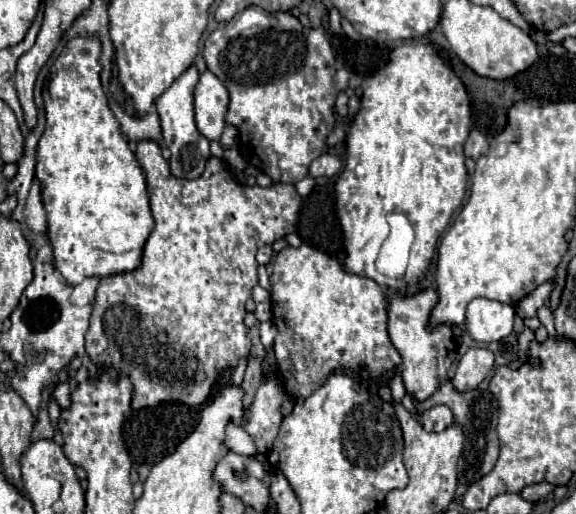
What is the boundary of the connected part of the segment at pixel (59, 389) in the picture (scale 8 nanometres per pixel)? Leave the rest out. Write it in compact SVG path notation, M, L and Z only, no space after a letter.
M61 380L55 384L55 390L53 390L53 398L57 400L57 404L61 408L67 408L69 406L69 382L67 380Z

